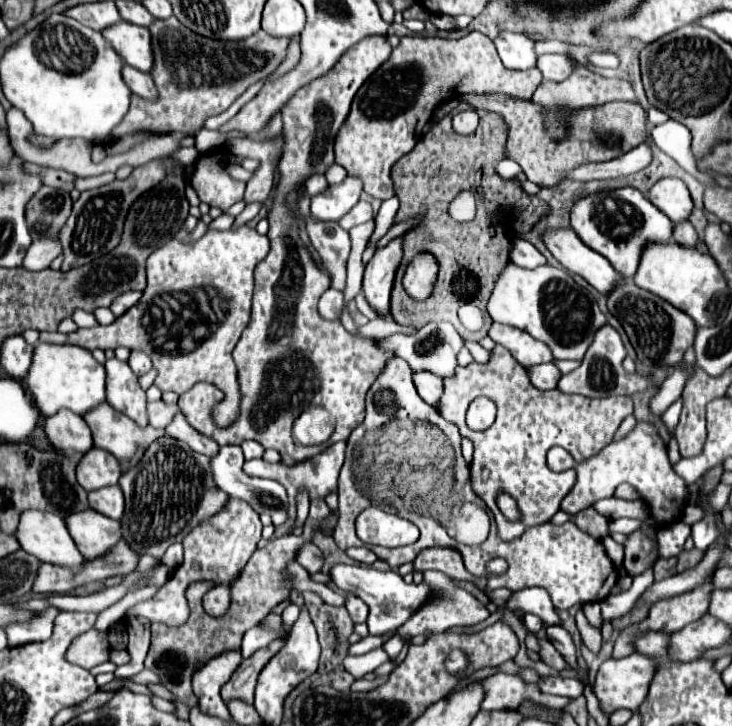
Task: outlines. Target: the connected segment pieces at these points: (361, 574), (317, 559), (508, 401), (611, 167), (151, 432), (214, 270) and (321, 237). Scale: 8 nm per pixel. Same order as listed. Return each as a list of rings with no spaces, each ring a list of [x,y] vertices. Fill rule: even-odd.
[[[336,564],[330,570],[332,582],[346,592],[352,592],[358,598],[370,598],[370,616],[366,620],[370,634],[386,634],[390,630],[400,628],[416,608],[420,608],[428,598],[428,586],[422,584],[406,584],[398,572],[378,572],[374,568],[362,568],[362,566],[348,566],[348,564]]]
[[[306,542],[306,546],[302,546],[302,550],[298,550],[296,562],[300,566],[304,566],[310,574],[314,574],[314,572],[318,572],[322,568],[322,552],[320,552],[320,548],[316,544]]]
[[[496,346],[492,350],[492,360],[488,364],[474,362],[466,368],[460,366],[454,378],[446,378],[444,396],[442,396],[442,380],[438,380],[434,374],[416,372],[412,378],[422,400],[438,408],[438,398],[442,398],[442,406],[438,408],[438,412],[448,422],[454,422],[460,428],[462,436],[474,440],[474,460],[470,464],[472,486],[474,492],[492,510],[498,526],[498,536],[508,542],[520,538],[526,528],[548,522],[560,510],[562,498],[572,490],[576,482],[574,468],[560,474],[552,472],[546,466],[546,452],[552,446],[562,446],[572,454],[576,462],[584,462],[586,458],[598,454],[606,444],[610,444],[620,422],[634,412],[630,396],[588,398],[588,396],[564,394],[560,390],[546,390],[546,392],[536,390],[530,384],[526,370],[502,346]],[[476,396],[490,398],[498,408],[496,422],[484,432],[474,432],[466,426],[466,408]],[[498,488],[504,488],[516,498],[518,508],[522,512],[520,522],[516,524],[508,522],[498,510],[496,506]]]
[[[644,142],[640,146],[636,146],[634,150],[622,154],[620,158],[614,158],[610,162],[598,162],[598,164],[584,164],[572,172],[566,174],[566,178],[572,180],[608,180],[608,178],[622,178],[622,176],[630,176],[636,174],[638,170],[644,170],[646,166],[650,166],[652,162],[652,150],[650,146]]]
[[[102,404],[96,410],[86,412],[84,420],[90,424],[94,446],[114,454],[122,466],[126,466],[142,446],[148,446],[164,434],[164,430],[156,430],[152,426],[140,428],[110,404]]]
[[[238,226],[238,228],[230,228],[230,230],[224,230],[224,232],[220,232],[220,230],[214,230],[214,228],[208,228],[206,230],[206,234],[200,238],[200,240],[196,240],[196,242],[180,242],[178,238],[172,238],[170,242],[166,242],[160,250],[156,250],[156,252],[152,252],[150,254],[150,258],[148,258],[148,262],[146,262],[146,272],[148,272],[148,286],[146,286],[146,290],[144,290],[144,294],[142,294],[142,300],[136,304],[136,306],[132,306],[126,314],[122,314],[120,318],[116,318],[112,324],[108,324],[108,326],[96,326],[96,328],[80,328],[78,332],[72,332],[72,334],[62,334],[62,332],[40,332],[40,340],[38,342],[46,342],[46,344],[74,344],[74,346],[80,346],[80,348],[86,348],[86,350],[94,350],[94,348],[102,348],[102,350],[106,350],[106,348],[118,348],[118,346],[126,346],[126,348],[130,348],[130,350],[142,350],[142,352],[146,352],[150,358],[152,358],[152,362],[154,362],[154,368],[158,370],[158,378],[154,380],[154,384],[162,390],[162,392],[166,392],[166,390],[174,390],[174,392],[178,392],[178,394],[182,394],[182,392],[186,392],[186,390],[190,390],[196,382],[212,382],[212,384],[216,384],[220,390],[224,390],[224,394],[226,394],[226,397],[224,401],[221,401],[214,407],[212,416],[213,420],[216,423],[216,425],[220,427],[227,427],[227,426],[232,426],[236,420],[238,420],[238,414],[240,414],[240,386],[238,386],[238,370],[236,370],[236,364],[234,364],[234,360],[232,360],[232,350],[234,350],[234,346],[236,346],[236,342],[240,340],[240,334],[242,334],[242,330],[246,328],[246,324],[248,324],[248,320],[250,320],[250,304],[252,304],[252,292],[254,292],[254,276],[252,276],[252,272],[254,272],[254,266],[256,266],[256,258],[264,258],[266,256],[266,252],[268,252],[268,236],[262,236],[262,234],[258,234],[256,230],[252,230],[252,228],[248,228],[248,226]],[[200,292],[204,292],[204,294],[208,294],[208,296],[216,296],[216,298],[220,298],[220,308],[216,310],[216,312],[212,312],[210,310],[210,306],[206,306],[206,302],[202,302],[202,306],[198,306],[198,294]]]
[[[304,194],[298,200],[300,212],[308,226],[310,244],[320,254],[324,268],[330,272],[332,288],[344,292],[346,288],[346,262],[350,256],[350,236],[338,226],[338,222],[316,222],[310,218],[310,196]]]

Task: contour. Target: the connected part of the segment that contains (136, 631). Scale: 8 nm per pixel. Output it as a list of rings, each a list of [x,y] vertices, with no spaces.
[[[130,616],[126,620],[126,624],[128,624],[128,636],[130,636],[128,652],[130,652],[132,660],[128,664],[116,668],[114,674],[120,678],[132,678],[134,674],[144,670],[144,658],[146,658],[146,652],[150,646],[150,622],[146,618]]]

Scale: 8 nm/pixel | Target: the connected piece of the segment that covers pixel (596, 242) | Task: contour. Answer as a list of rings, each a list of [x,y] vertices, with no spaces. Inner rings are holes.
[[[616,188],[612,192],[600,192],[586,196],[578,200],[570,212],[572,220],[572,230],[582,238],[586,246],[602,254],[604,258],[610,260],[610,264],[624,276],[632,278],[638,272],[642,250],[650,242],[670,242],[672,240],[672,230],[674,224],[672,220],[662,214],[648,198],[632,188]]]

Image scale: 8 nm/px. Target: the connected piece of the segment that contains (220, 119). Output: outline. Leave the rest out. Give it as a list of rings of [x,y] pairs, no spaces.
[[[226,110],[226,112],[218,114],[218,116],[210,116],[210,118],[204,122],[204,126],[202,126],[202,128],[208,128],[208,130],[218,130],[218,128],[220,128],[220,126],[224,126],[230,118],[232,118],[232,114]]]

